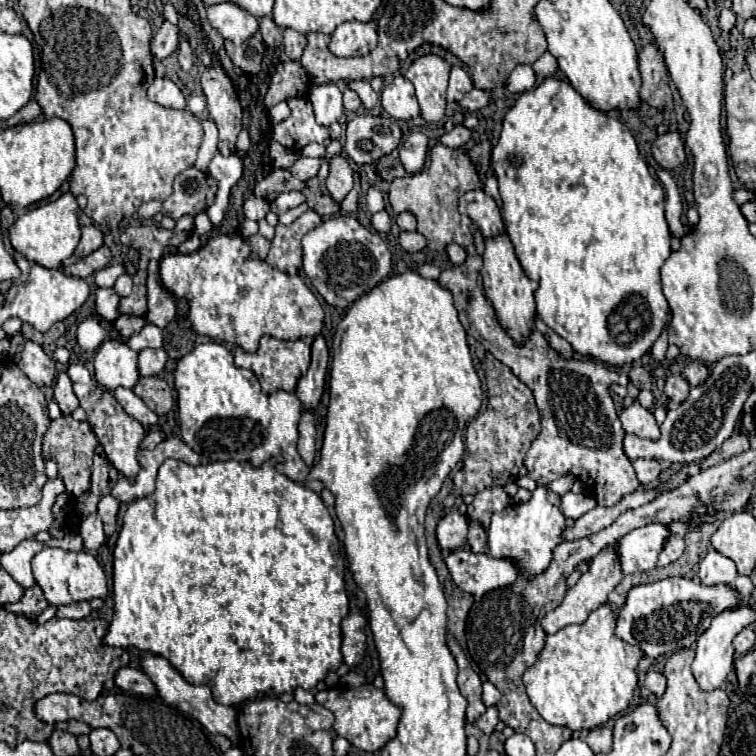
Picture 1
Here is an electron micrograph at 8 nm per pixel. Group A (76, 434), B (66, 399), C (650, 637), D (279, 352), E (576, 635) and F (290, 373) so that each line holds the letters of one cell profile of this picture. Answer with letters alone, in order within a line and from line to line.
A
B
C
D F
E

